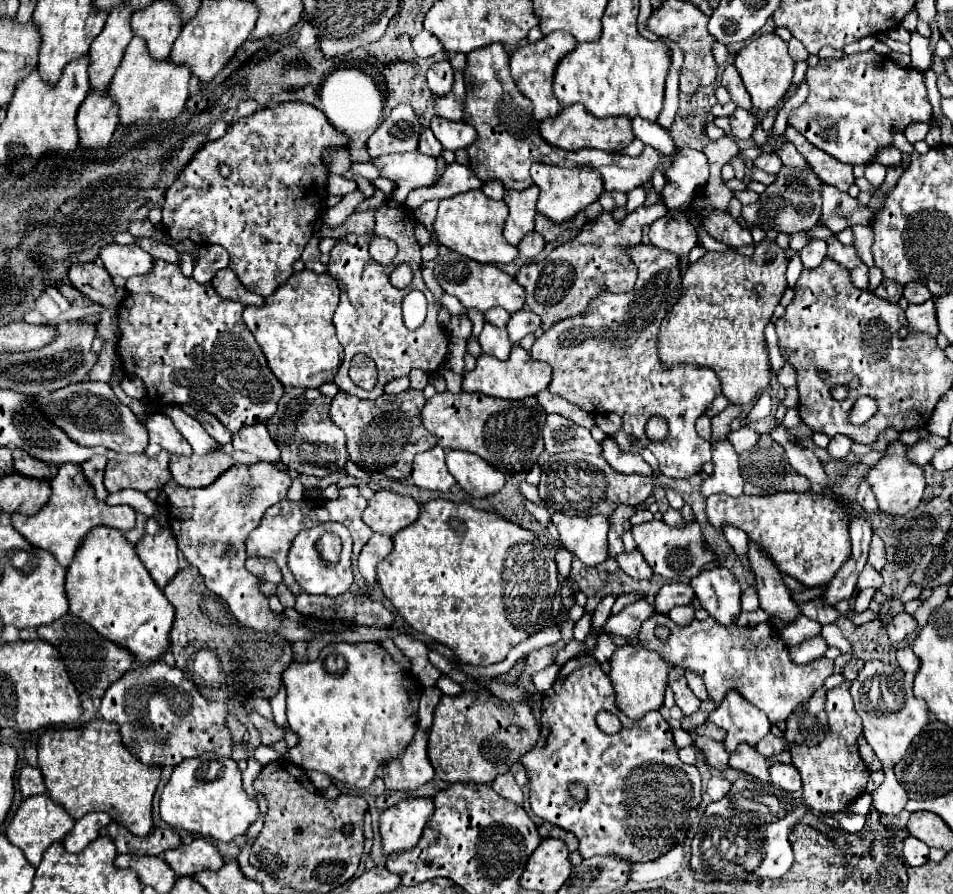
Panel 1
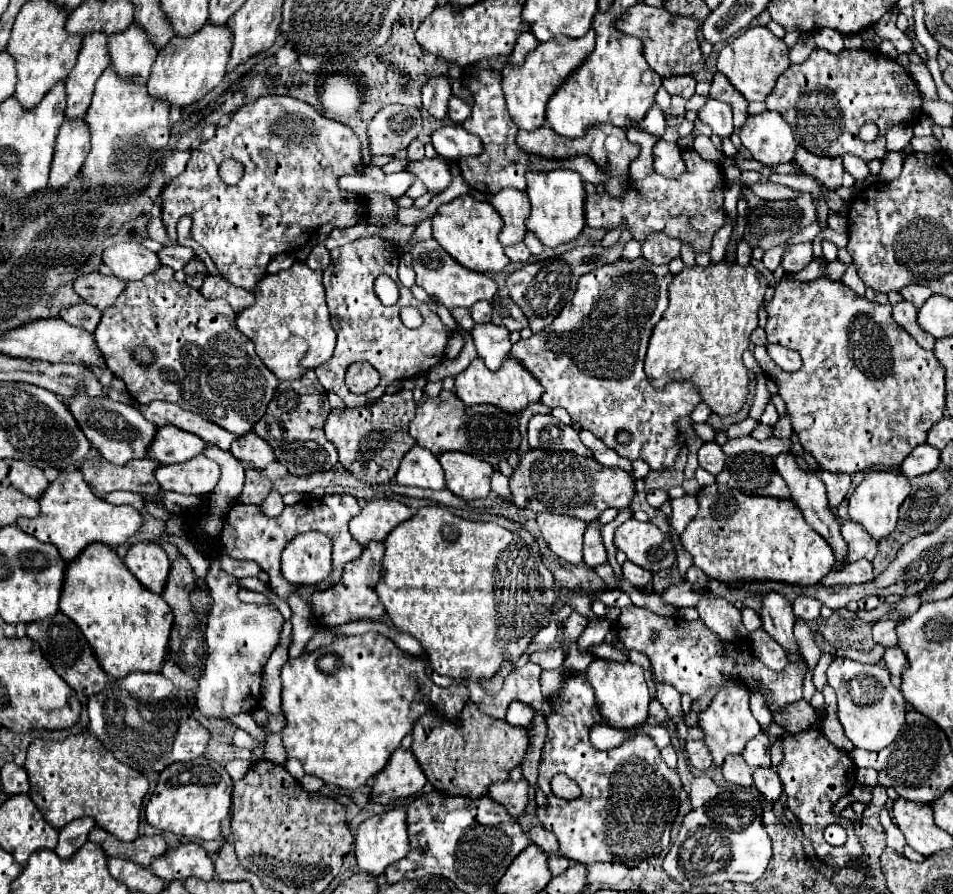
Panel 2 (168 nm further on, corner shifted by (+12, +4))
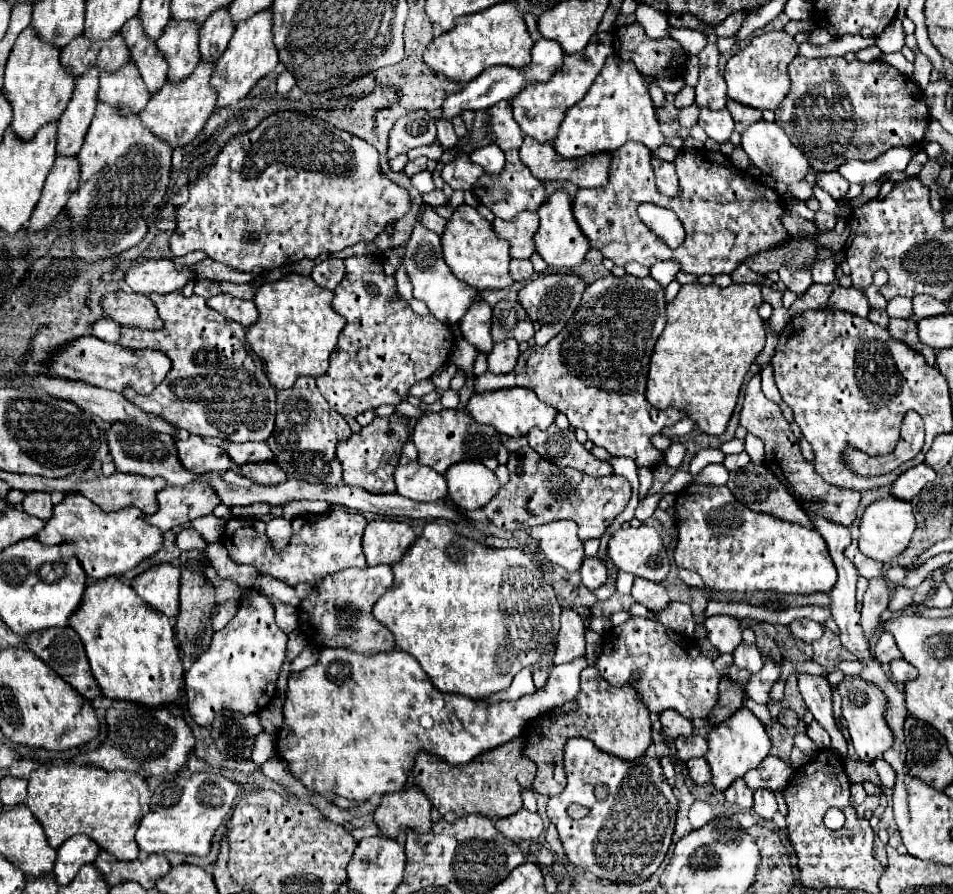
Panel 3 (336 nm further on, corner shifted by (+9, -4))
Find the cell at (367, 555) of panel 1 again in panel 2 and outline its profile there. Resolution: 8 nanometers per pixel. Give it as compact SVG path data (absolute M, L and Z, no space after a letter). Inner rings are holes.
M370 541L358 559L344 565L344 575L338 585L326 589L322 595L312 595L312 609L316 621L332 627L356 619L376 621L384 613L384 607L374 589L376 581L382 575L382 557L384 557L384 545L380 541Z

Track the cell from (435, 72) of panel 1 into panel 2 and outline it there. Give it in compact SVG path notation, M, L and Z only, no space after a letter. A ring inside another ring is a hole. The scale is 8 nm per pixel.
M434 75L422 85L422 105L430 115L438 119L446 117L450 95L450 79L446 75Z

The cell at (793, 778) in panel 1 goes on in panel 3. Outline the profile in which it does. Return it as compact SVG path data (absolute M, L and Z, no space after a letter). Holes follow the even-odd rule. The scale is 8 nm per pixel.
M755 791L755 805L753 805L755 813L761 817L761 819L773 819L775 813L777 813L777 801L775 801L775 795L773 791Z

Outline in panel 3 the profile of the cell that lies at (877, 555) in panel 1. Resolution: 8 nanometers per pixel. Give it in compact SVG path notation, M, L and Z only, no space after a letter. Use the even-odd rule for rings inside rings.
M855 541L845 549L845 557L857 567L859 575L863 575L865 579L875 579L875 577L881 577L881 575L883 575L883 565L881 565L879 561L873 561L873 559L865 557L865 555L857 549L857 543L855 543Z

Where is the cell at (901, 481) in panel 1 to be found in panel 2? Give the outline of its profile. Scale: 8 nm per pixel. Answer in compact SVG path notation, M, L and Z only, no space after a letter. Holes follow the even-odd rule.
M898 469L894 471L866 471L866 477L858 483L850 495L848 515L852 521L858 521L876 541L890 535L898 521L898 507L910 495L910 481Z

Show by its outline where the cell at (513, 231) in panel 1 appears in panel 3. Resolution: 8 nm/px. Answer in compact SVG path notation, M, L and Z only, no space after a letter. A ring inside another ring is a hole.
M531 211L519 213L511 221L503 221L499 217L493 219L493 231L497 237L511 243L511 257L513 259L529 259L535 253L533 235L537 231L539 215Z

